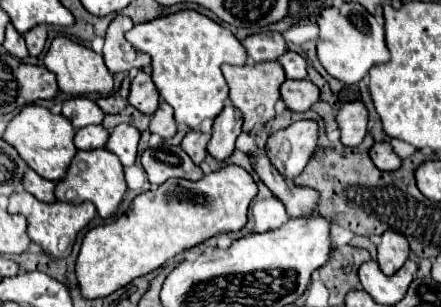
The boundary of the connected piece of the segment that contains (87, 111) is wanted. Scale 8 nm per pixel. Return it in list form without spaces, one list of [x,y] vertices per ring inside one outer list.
[[[76,96],[64,102],[62,114],[70,120],[70,124],[78,130],[90,124],[102,124],[104,112],[98,108],[98,104],[86,96]]]

